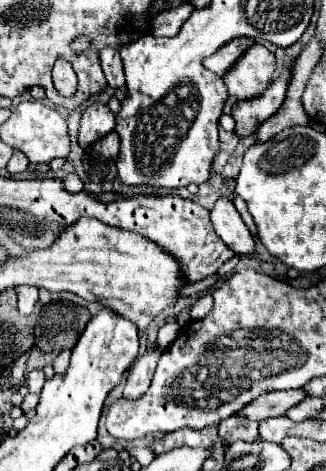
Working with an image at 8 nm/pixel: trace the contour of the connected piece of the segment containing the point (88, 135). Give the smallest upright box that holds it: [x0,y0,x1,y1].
[78,104,116,150]

